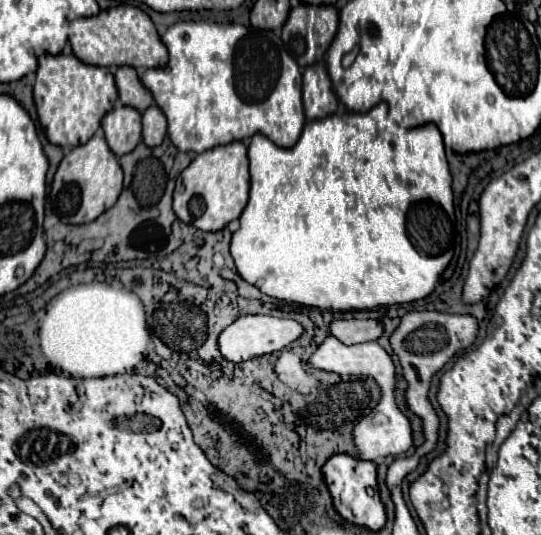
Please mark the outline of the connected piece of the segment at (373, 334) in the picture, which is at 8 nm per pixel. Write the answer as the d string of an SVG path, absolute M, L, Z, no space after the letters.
M338 319L332 323L330 331L342 343L354 345L354 343L364 343L364 341L376 341L384 333L384 325L376 319L366 319L366 321Z

